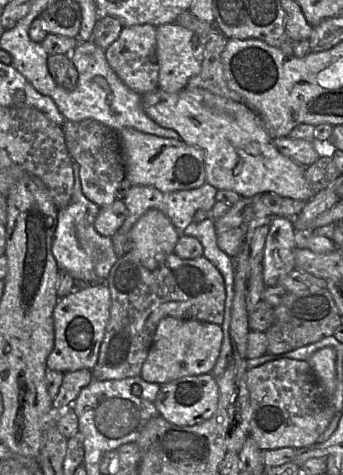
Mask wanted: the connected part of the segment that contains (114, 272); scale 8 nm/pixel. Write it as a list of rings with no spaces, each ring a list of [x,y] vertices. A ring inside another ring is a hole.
[[[130,252],[119,257],[112,266],[105,282],[110,291],[109,321],[100,346],[96,365],[91,370],[98,380],[119,380],[139,376],[147,359],[158,323],[165,317],[196,319],[221,325],[224,319],[226,290],[221,272],[204,256],[181,259],[175,253],[167,255],[154,270],[145,268]]]

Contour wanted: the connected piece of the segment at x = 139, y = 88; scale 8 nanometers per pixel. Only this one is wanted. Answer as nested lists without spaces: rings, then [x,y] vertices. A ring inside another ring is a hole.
[[[151,24],[126,26],[106,50],[106,59],[120,80],[140,95],[159,88],[156,27]]]

